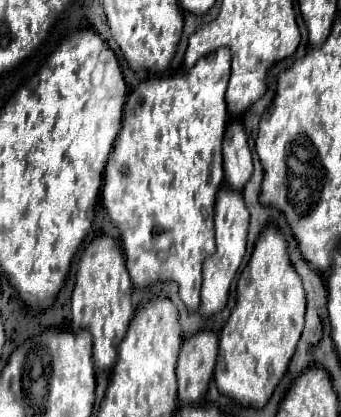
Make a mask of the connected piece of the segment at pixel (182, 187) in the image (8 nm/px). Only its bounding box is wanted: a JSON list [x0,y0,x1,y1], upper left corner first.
[101,47,231,313]

